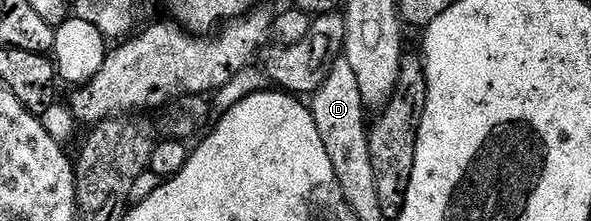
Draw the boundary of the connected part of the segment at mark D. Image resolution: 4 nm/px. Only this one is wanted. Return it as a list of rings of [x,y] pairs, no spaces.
[[[344,55],[336,56],[331,61],[323,85],[312,96],[309,106],[327,151],[334,158],[342,159],[341,163],[346,173],[343,183],[349,187],[347,191],[353,203],[371,201],[371,197],[377,196],[377,186],[376,175],[371,165],[367,121],[365,123],[367,104],[362,99],[359,82],[353,73],[352,66]]]

